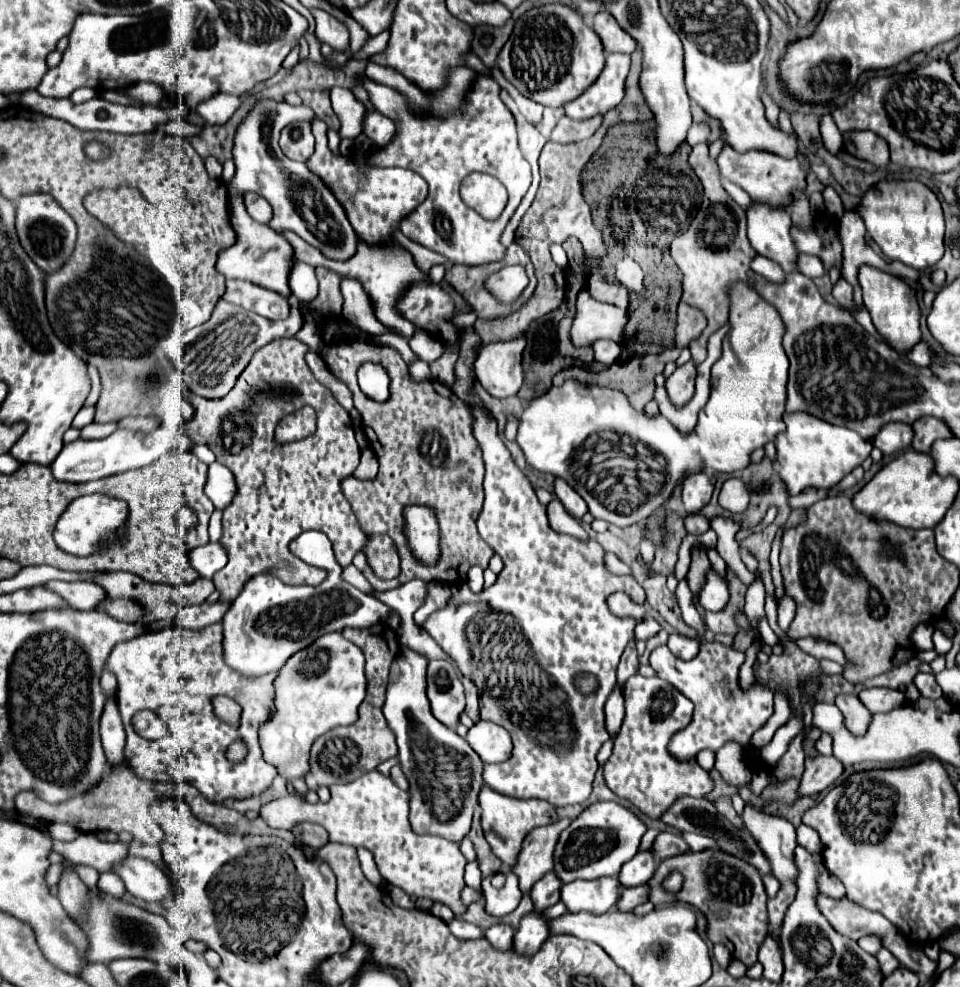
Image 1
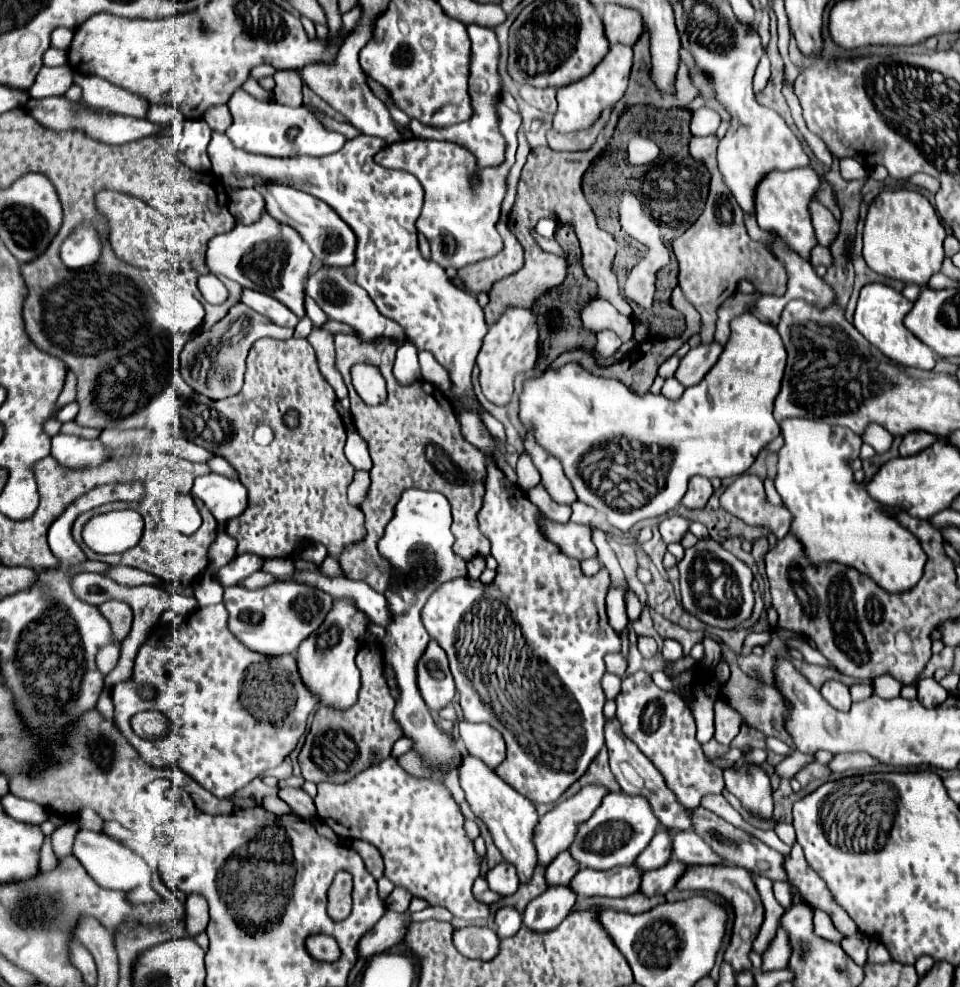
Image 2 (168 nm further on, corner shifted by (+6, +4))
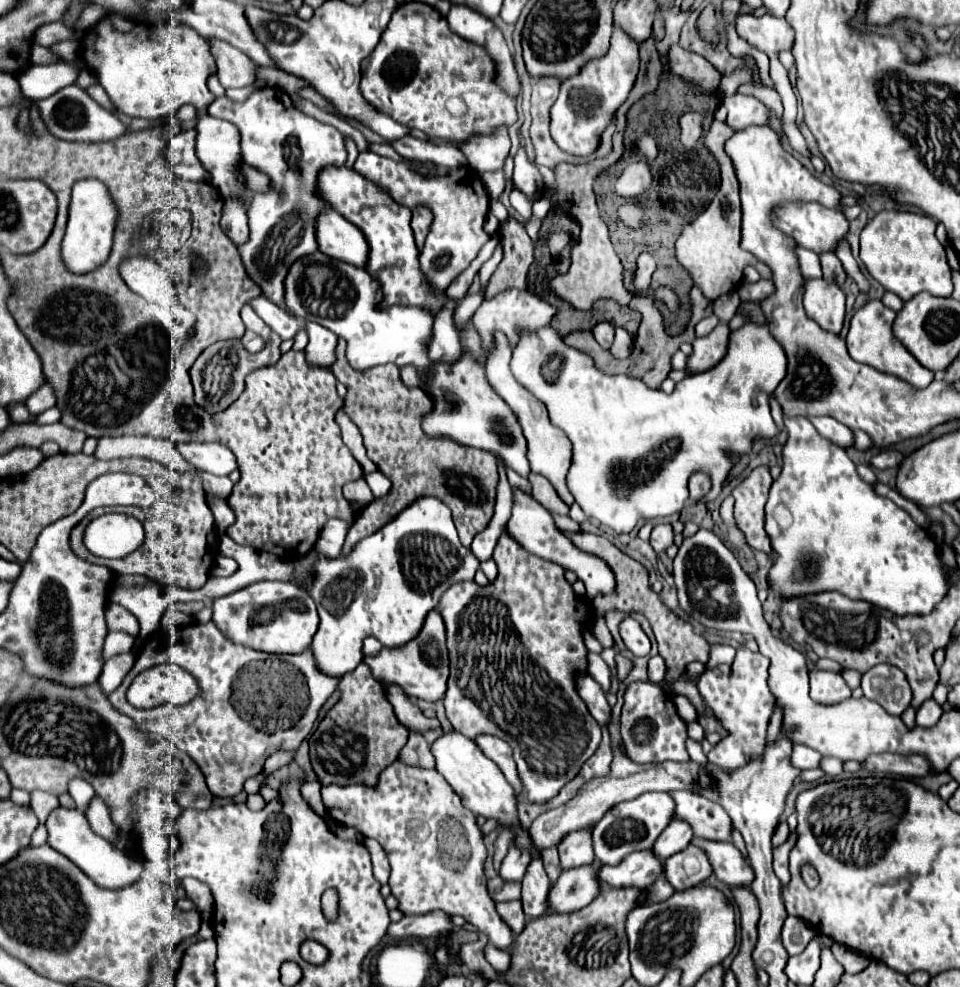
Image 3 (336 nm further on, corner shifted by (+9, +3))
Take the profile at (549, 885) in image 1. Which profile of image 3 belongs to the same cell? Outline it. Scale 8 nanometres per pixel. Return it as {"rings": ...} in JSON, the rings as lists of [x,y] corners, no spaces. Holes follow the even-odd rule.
{"rings":[[[585,828],[581,832],[571,832],[567,834],[567,840],[561,840],[557,850],[559,850],[559,864],[563,870],[585,866],[595,860],[589,834],[591,828]]]}

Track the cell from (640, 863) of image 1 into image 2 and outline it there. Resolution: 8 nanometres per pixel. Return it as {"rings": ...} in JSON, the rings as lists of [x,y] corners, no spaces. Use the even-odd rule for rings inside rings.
{"rings":[[[660,827],[648,849],[644,849],[644,853],[640,853],[640,857],[636,859],[636,867],[640,867],[642,871],[658,869],[666,865],[670,857],[672,857],[672,835],[664,831],[664,827]]]}

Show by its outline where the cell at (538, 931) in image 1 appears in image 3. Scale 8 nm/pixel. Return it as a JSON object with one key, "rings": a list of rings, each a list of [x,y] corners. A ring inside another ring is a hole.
{"rings":[[[593,862],[589,866],[561,872],[557,878],[559,884],[553,884],[547,896],[549,914],[571,914],[587,906],[599,892],[595,878],[599,868],[601,864]]]}

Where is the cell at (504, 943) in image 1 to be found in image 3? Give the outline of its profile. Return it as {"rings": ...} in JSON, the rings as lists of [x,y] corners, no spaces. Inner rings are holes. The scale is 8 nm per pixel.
{"rings":[[[511,900],[511,902],[499,902],[497,904],[497,912],[499,916],[509,924],[511,932],[517,936],[521,934],[523,926],[525,926],[525,914],[521,908],[521,900]]]}

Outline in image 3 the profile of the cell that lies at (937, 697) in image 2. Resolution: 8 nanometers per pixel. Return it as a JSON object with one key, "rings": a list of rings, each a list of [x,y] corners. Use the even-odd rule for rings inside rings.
{"rings":[[[929,698],[917,710],[917,724],[929,728],[929,726],[937,724],[937,720],[941,718],[941,714],[943,714],[943,706],[937,704],[933,698]]]}

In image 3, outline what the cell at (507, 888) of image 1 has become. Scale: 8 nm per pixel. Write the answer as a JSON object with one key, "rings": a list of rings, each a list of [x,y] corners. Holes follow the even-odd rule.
{"rings":[[[509,848],[509,854],[505,856],[503,864],[501,864],[501,870],[499,870],[499,876],[505,880],[505,882],[519,882],[525,874],[525,868],[529,866],[531,862],[531,856],[519,848]]]}

